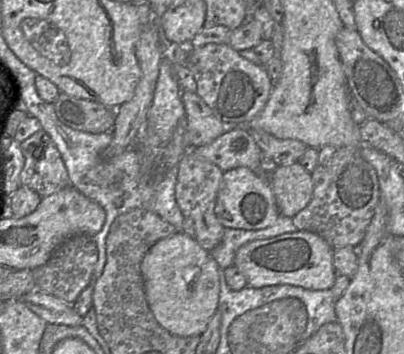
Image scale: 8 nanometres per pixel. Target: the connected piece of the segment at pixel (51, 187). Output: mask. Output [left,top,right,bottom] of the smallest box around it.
[20,129,71,198]

